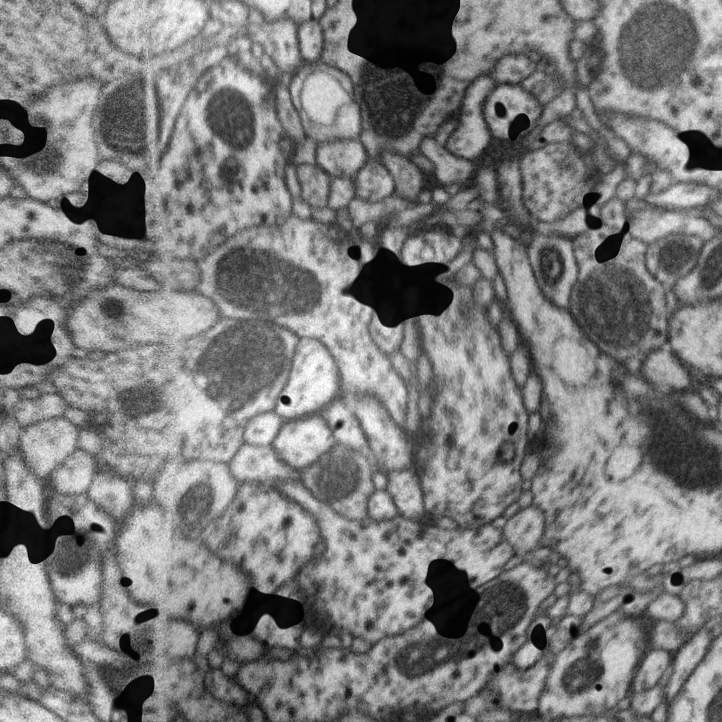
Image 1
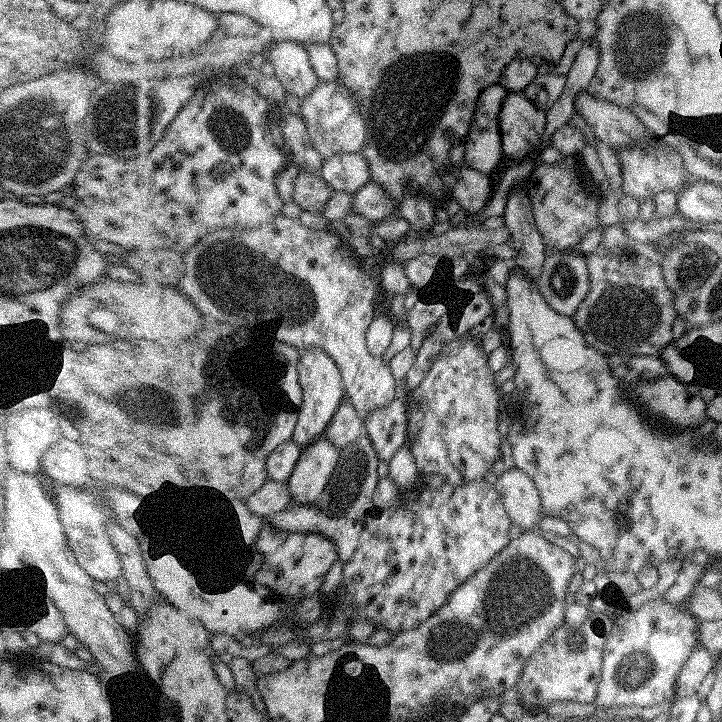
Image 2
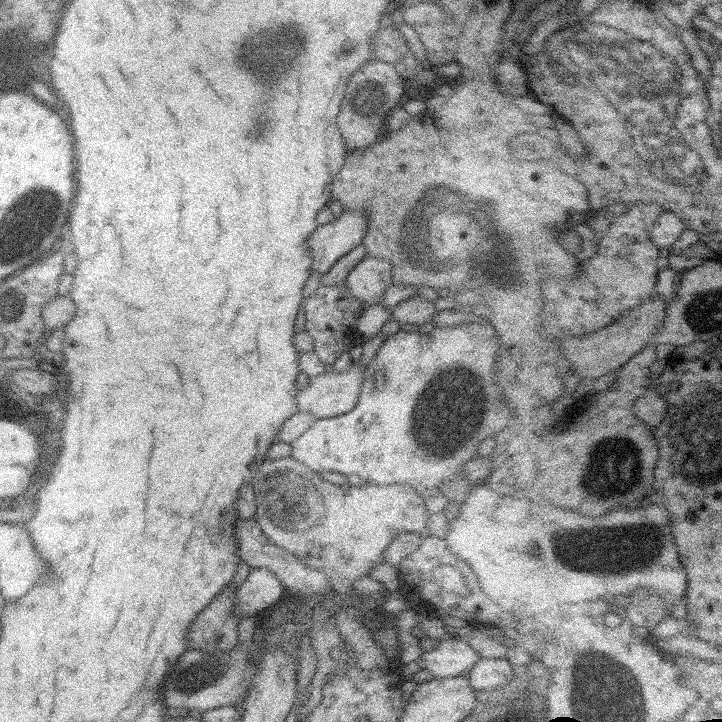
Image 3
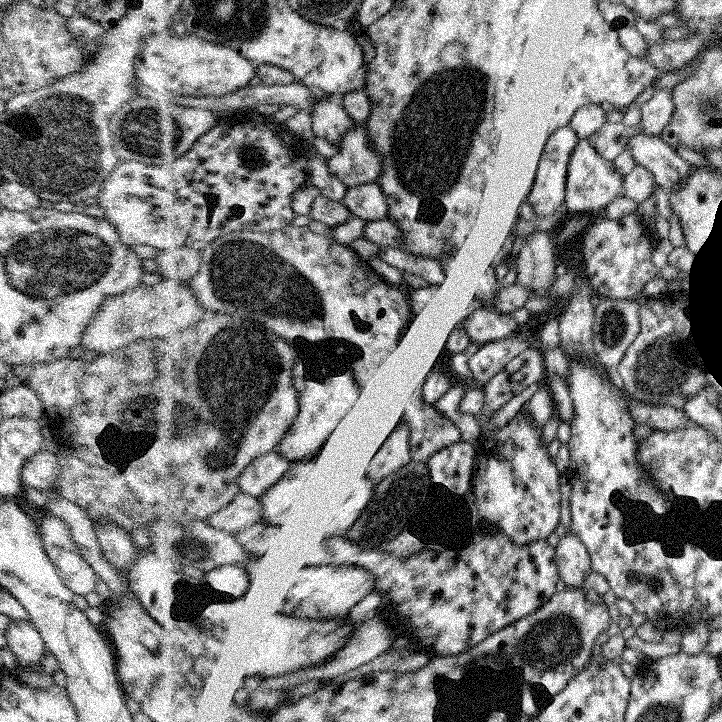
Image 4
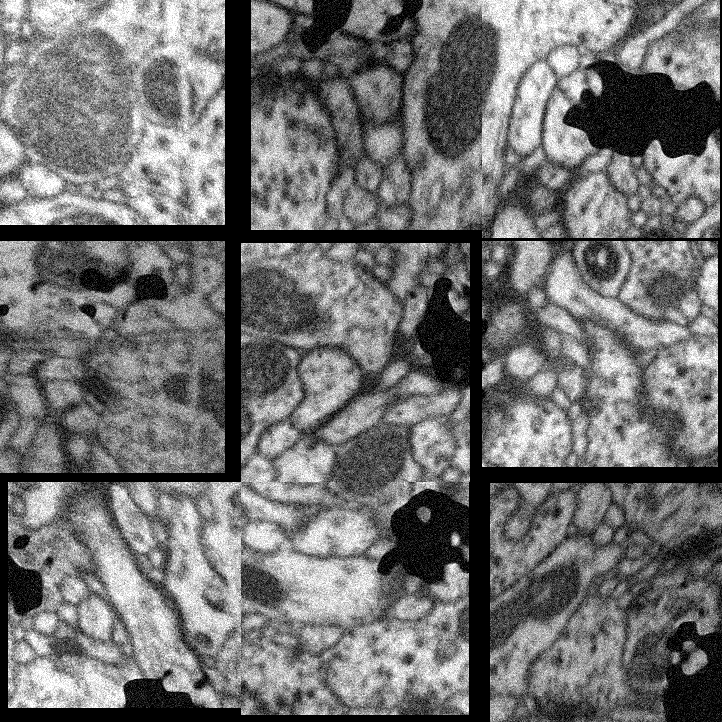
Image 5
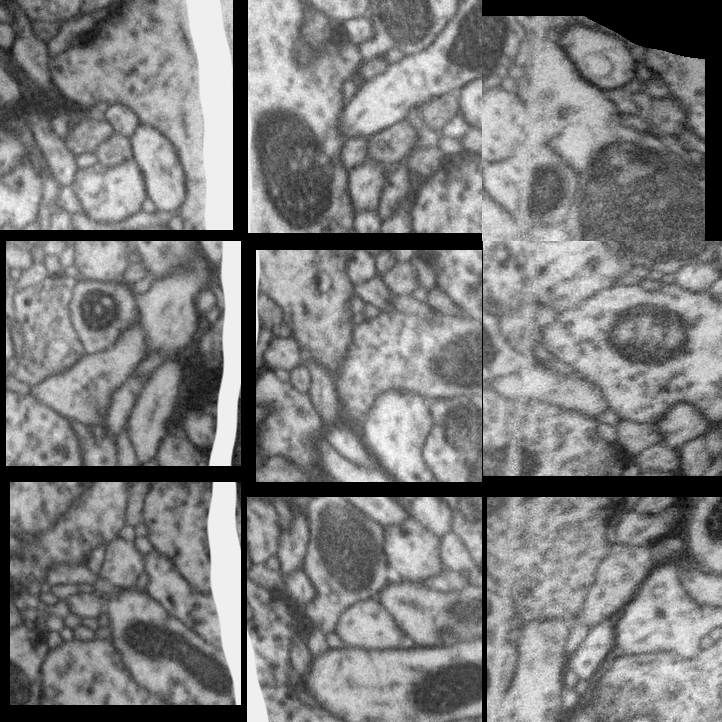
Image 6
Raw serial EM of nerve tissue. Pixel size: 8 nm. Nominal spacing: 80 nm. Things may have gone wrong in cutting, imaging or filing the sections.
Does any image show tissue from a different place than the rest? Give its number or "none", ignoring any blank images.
3

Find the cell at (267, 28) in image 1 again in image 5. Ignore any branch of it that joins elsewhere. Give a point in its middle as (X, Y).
(378, 92)

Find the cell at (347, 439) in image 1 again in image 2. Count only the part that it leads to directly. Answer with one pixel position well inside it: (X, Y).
(344, 427)

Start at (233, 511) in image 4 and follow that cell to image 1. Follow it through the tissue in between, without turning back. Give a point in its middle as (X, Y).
(262, 463)

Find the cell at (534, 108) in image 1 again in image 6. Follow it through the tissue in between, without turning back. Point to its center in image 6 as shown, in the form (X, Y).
(107, 194)

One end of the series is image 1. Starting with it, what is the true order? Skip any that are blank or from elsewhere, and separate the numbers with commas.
1, 2, 4, 5, 6

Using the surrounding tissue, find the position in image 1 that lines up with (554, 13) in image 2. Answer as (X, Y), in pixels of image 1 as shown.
(558, 12)

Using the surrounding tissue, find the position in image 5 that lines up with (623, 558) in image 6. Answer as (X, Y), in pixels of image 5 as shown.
(86, 435)

